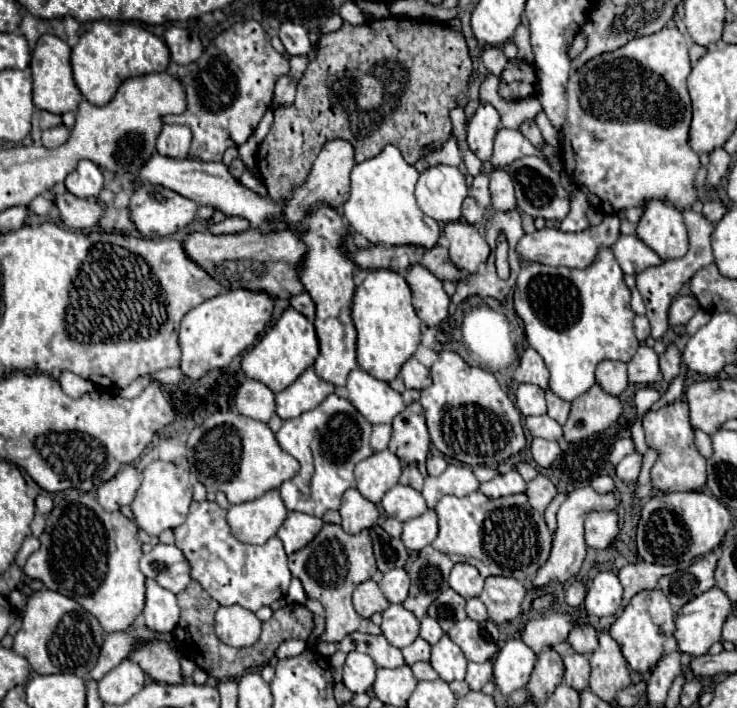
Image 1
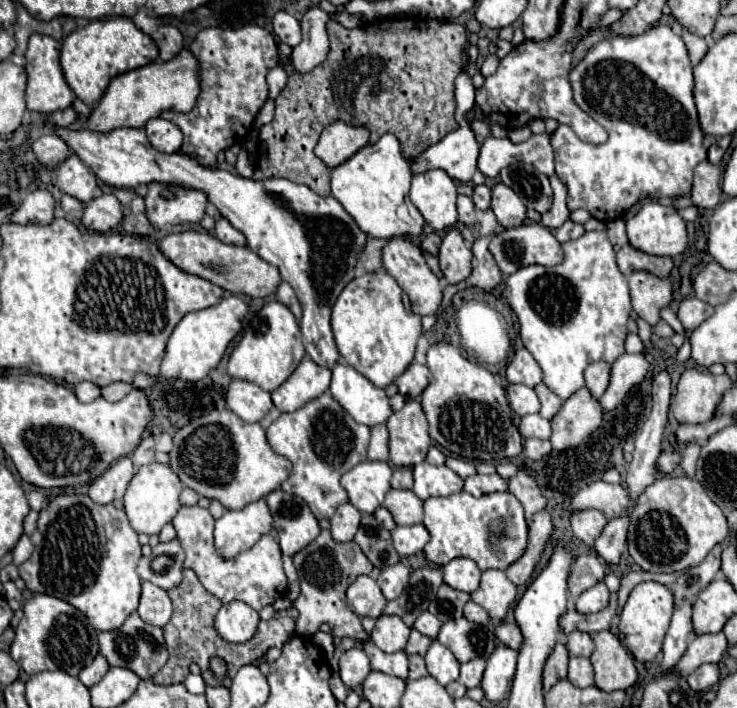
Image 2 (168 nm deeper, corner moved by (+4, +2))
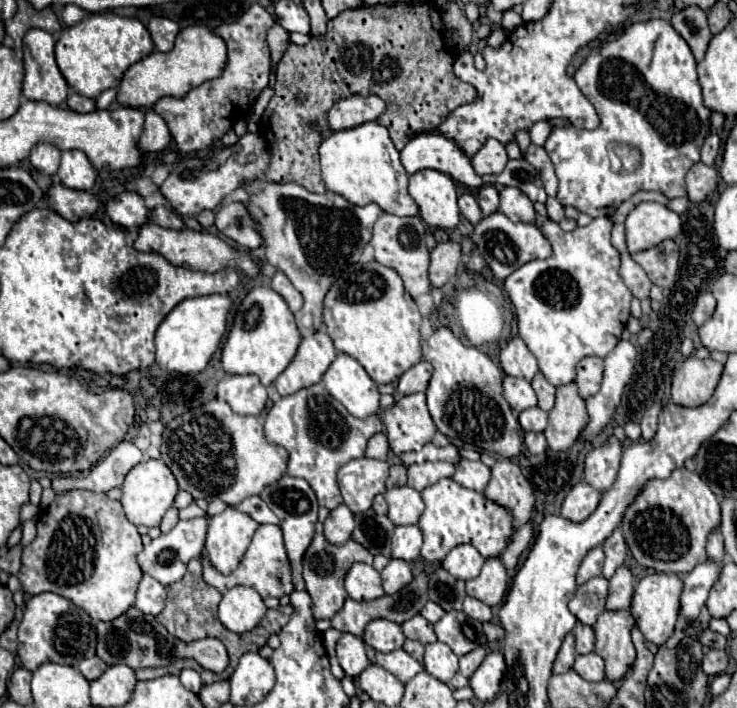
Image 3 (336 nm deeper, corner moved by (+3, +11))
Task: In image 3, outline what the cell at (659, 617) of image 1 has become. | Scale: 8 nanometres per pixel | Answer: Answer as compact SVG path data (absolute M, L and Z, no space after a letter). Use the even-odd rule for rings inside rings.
M654 573L646 575L640 579L640 583L634 589L634 599L632 599L632 615L636 619L636 627L642 631L644 639L654 643L654 645L664 645L668 637L672 635L678 613L680 613L680 593L682 593L682 579L678 575L668 575L668 573Z

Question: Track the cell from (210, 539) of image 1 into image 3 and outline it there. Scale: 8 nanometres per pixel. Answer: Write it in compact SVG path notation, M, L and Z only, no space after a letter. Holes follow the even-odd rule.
M260 525L252 537L252 543L240 561L238 569L230 573L230 577L222 577L218 571L210 569L210 561L206 561L206 553L202 553L202 563L204 563L204 581L212 587L216 587L220 593L226 593L226 589L232 589L236 585L246 585L252 587L260 593L262 599L266 597L282 597L290 595L294 591L292 577L290 577L290 563L288 555L284 549L284 539L282 539L282 529L278 525Z

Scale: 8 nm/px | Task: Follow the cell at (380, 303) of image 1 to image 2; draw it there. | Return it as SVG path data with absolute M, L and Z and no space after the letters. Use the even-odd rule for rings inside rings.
M367 272L361 278L353 278L339 294L331 314L331 328L343 360L375 386L385 388L413 360L415 344L421 336L421 316L405 308L403 290L393 276Z

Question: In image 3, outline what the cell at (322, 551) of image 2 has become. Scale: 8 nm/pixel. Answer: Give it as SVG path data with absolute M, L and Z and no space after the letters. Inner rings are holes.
M316 523L316 535L308 551L304 553L304 581L306 581L306 591L310 593L314 601L314 617L316 619L332 619L338 609L342 609L346 601L346 591L344 591L344 575L352 567L352 563L362 561L362 563L372 563L372 555L358 545L356 541L346 541L346 545L330 545L324 535L322 535L322 523Z

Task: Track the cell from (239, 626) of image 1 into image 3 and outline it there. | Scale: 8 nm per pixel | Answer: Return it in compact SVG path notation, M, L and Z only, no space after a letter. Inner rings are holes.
M232 587L224 593L218 609L218 619L228 631L246 633L254 629L266 613L262 597L252 587Z

